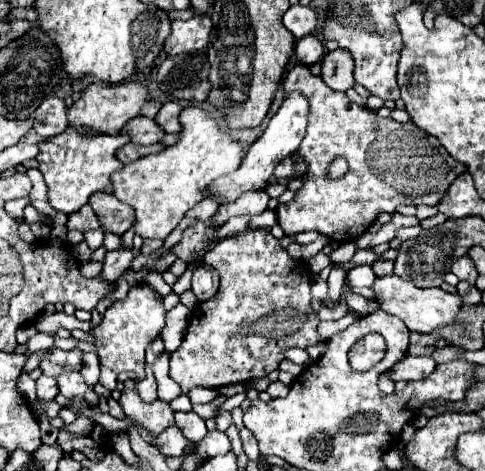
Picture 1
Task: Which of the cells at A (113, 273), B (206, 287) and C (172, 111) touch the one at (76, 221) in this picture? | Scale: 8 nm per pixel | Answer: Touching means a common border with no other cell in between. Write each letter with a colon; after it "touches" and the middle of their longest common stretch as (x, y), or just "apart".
A: apart
B: apart
C: apart

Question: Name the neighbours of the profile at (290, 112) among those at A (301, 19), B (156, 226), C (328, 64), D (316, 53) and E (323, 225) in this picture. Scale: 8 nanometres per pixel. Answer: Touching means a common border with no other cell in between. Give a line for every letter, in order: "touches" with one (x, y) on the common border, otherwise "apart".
A: apart
B: touches (225, 174)
C: apart
D: apart
E: touches (305, 128)

